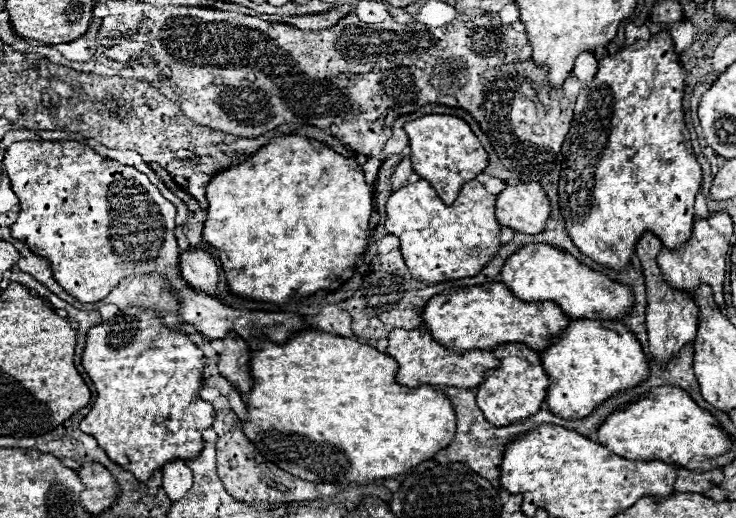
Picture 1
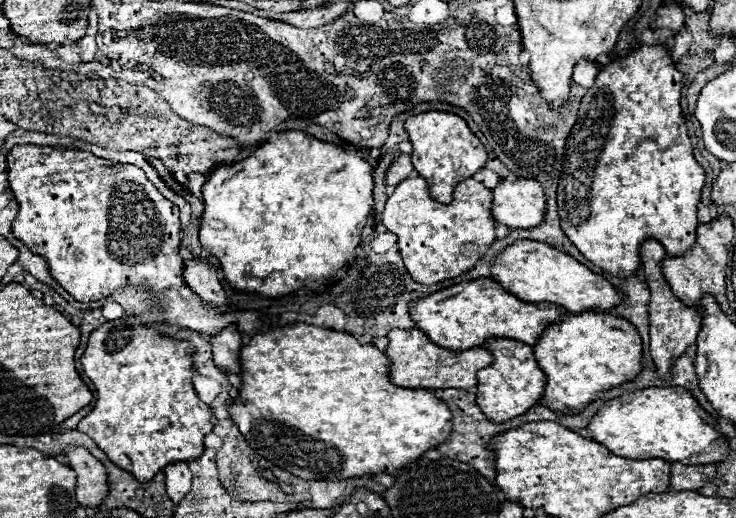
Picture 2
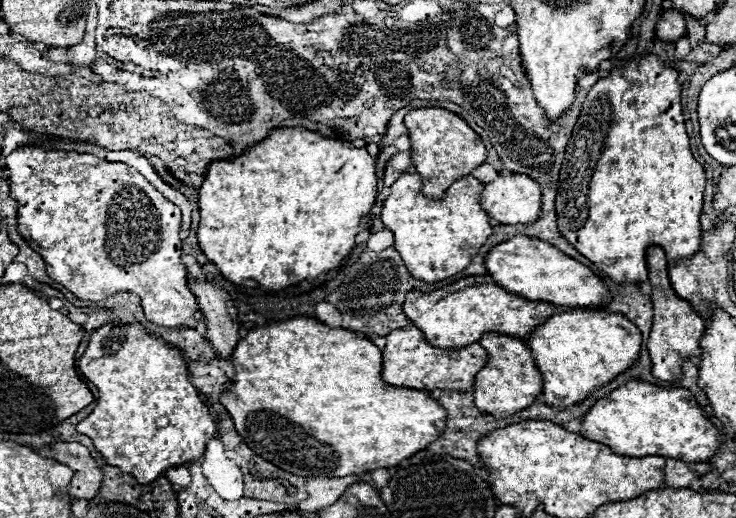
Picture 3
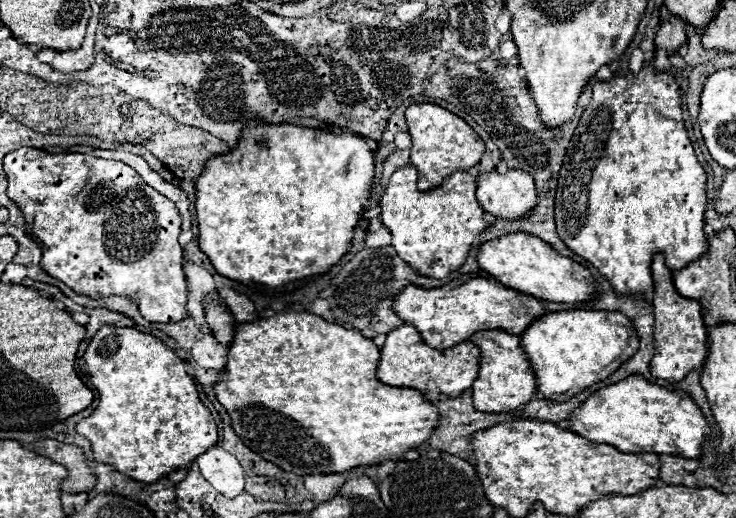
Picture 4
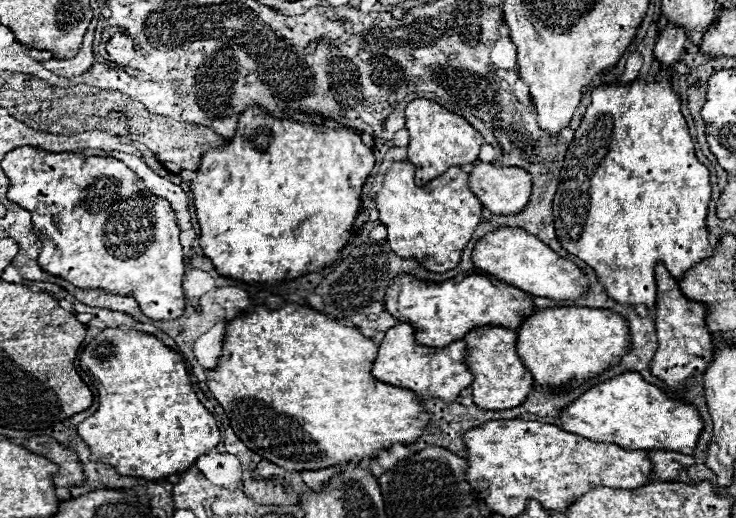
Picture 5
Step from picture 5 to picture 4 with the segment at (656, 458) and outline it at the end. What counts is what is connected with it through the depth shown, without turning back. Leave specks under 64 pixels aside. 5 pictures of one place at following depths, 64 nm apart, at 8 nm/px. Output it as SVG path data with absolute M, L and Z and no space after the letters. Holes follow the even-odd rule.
M660 454L660 480L664 484L682 484L682 478L698 468L698 460Z

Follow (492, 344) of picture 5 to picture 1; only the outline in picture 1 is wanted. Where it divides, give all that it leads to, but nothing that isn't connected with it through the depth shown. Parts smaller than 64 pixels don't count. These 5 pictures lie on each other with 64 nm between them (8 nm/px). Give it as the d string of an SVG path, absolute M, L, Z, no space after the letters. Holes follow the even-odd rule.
M510 342L498 344L492 352L500 360L500 366L484 372L484 382L476 392L476 402L482 408L486 420L490 424L504 426L522 420L524 416L532 416L532 412L536 412L536 408L540 408L540 404L544 402L546 390L550 386L550 380L542 370L540 356L524 344Z

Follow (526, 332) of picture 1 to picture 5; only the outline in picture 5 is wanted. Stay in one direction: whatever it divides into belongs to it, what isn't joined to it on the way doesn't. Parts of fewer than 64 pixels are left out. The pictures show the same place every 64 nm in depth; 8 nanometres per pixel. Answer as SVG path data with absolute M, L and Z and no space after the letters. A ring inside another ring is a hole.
M400 274L392 278L392 284L384 292L386 312L400 322L414 328L416 344L420 346L448 346L454 340L462 340L472 328L494 324L518 330L522 320L536 310L530 294L494 278L494 276L464 276L462 280L446 282L422 282L412 274Z

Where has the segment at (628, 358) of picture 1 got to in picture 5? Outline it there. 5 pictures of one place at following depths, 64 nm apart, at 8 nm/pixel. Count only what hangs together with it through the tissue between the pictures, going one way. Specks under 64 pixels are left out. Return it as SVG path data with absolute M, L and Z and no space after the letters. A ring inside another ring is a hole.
M558 306L536 310L528 320L522 320L516 332L518 356L532 374L534 384L544 384L544 388L562 388L570 382L580 386L614 366L628 348L628 322L620 314L604 308Z

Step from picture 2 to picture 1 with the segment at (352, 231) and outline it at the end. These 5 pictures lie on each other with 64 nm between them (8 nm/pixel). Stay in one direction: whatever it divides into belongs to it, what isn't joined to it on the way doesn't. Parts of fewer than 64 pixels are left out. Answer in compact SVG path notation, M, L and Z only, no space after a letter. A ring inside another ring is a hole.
M288 134L288 136L278 136L272 138L274 144L266 144L262 146L254 156L250 156L246 162L232 166L228 170L218 172L206 186L206 198L208 198L208 218L204 222L204 230L202 230L202 240L216 248L218 258L222 262L222 270L226 274L228 286L234 294L244 296L244 298L252 298L252 300L264 300L264 302L278 302L284 304L288 300L294 298L294 294L300 288L314 288L311 292L315 294L318 290L328 290L330 285L336 278L340 278L340 274L346 268L352 268L356 258L360 258L362 254L366 254L368 248L368 220L372 216L372 186L366 182L364 170L362 166L354 160L354 158L344 158L342 154L334 152L332 148L328 148L326 144L314 140L314 138L306 138L300 134Z

